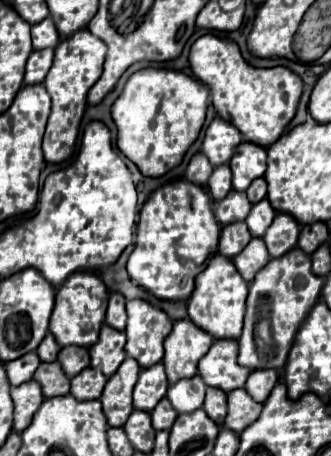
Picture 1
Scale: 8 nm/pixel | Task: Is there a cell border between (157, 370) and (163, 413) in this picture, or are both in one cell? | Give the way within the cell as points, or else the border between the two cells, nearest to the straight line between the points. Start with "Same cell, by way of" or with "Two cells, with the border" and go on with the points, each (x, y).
Two cells, with the border (150, 413), (152, 413), (152, 410), (154, 410), (154, 408), (160, 403), (160, 400), (166, 397)

